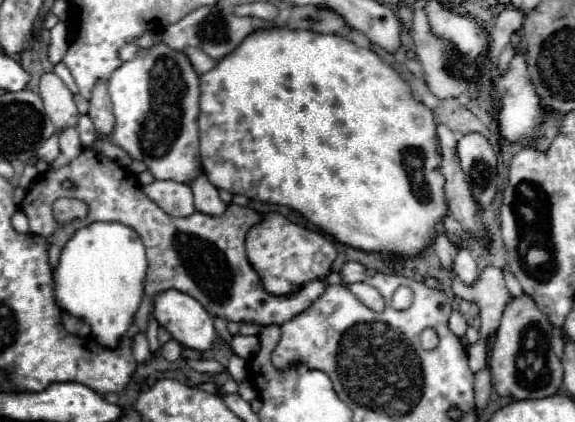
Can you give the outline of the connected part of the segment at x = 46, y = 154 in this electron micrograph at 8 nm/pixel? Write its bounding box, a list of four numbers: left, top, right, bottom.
[38,135,60,163]

